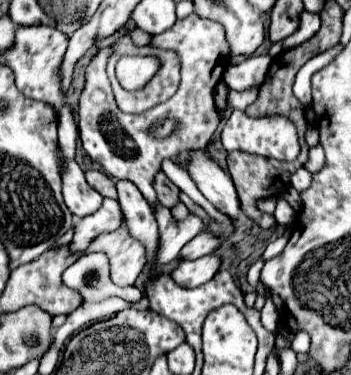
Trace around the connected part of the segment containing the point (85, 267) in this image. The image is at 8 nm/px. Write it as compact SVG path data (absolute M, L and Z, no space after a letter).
M88 253L72 263L64 275L64 285L80 291L84 301L96 303L106 297L122 297L126 301L138 301L142 293L136 287L122 289L108 279L108 257L104 253Z

